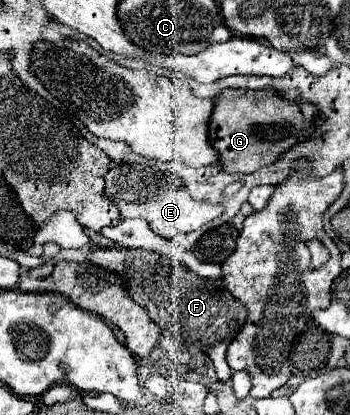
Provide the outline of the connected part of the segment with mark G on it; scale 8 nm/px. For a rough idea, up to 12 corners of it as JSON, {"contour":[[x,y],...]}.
{"contour":[[226,88],[210,142],[224,172],[254,172],[314,134],[314,108]]}

